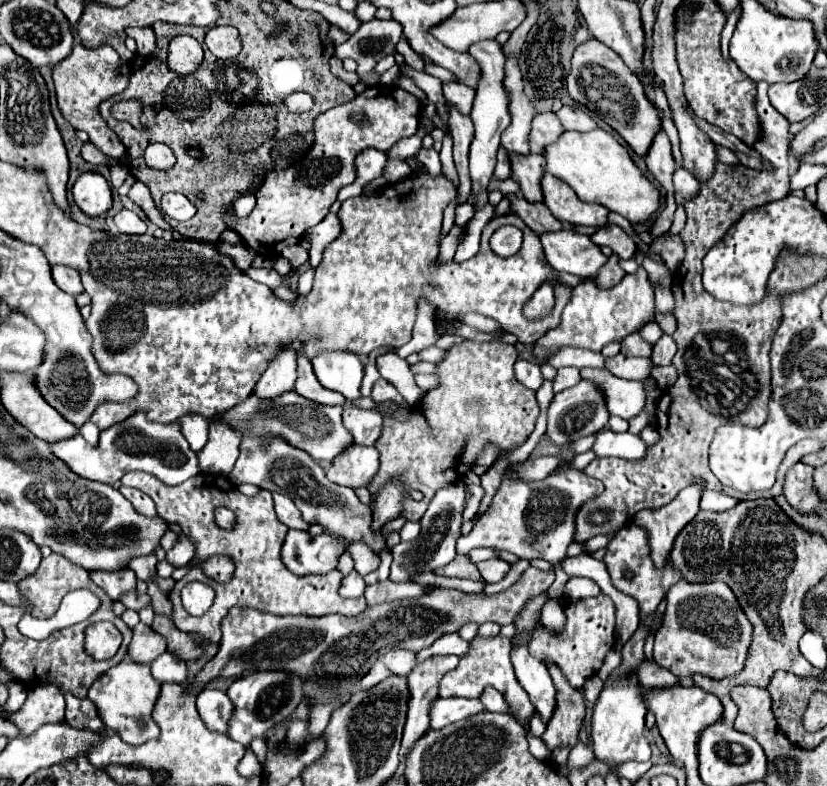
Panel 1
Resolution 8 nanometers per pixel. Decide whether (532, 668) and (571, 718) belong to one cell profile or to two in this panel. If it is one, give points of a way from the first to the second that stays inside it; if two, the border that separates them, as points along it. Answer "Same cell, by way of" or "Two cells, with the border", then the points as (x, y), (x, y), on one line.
Two cells, with the border (544, 662), (556, 689), (555, 712), (552, 714), (549, 722), (547, 722)

